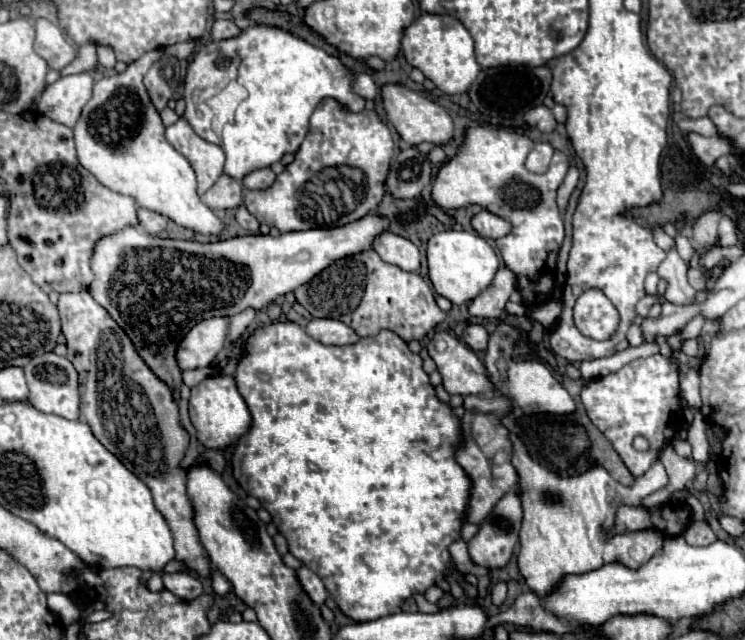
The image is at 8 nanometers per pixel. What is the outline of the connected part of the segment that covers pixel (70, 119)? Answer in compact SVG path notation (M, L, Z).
M88 72L62 76L58 82L50 84L44 90L38 102L38 112L52 118L58 124L74 128L82 108L92 98L92 88L94 76Z

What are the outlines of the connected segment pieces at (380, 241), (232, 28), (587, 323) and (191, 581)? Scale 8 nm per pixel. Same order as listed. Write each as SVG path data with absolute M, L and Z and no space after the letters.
M384 232L374 240L374 250L378 252L378 256L384 262L396 264L406 272L418 272L420 270L420 252L416 248L416 244L412 244L410 240L392 234L392 232Z
M214 20L210 28L212 40L224 40L224 38L234 38L240 34L240 28L232 20Z
M582 294L574 308L574 320L580 332L594 340L606 340L618 328L618 312L604 294Z
M192 572L164 574L164 588L184 600L192 600L202 594L202 580Z

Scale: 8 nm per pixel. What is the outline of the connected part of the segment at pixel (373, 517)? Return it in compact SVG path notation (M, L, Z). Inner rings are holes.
M276 322L264 326L248 338L246 356L238 364L236 384L252 414L252 428L244 434L232 456L232 470L238 484L270 512L278 532L286 538L290 554L294 554L304 566L314 570L338 608L356 622L376 620L402 610L402 604L414 594L424 594L430 586L444 580L452 572L450 544L460 538L462 524L466 522L466 510L470 502L472 482L462 466L456 462L456 448L462 444L460 420L452 414L452 408L438 400L428 374L422 370L422 358L410 352L408 344L390 330L380 330L376 336L360 338L348 346L324 346L310 338L296 322Z

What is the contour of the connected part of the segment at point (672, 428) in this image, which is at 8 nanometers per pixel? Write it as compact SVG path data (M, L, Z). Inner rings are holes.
M662 354L632 360L614 374L586 382L580 398L588 418L612 442L614 450L618 450L618 456L634 478L642 476L658 460L662 448L668 446L680 430L678 416L682 416L682 406L678 372ZM636 436L644 436L648 440L650 446L646 452L632 446Z

